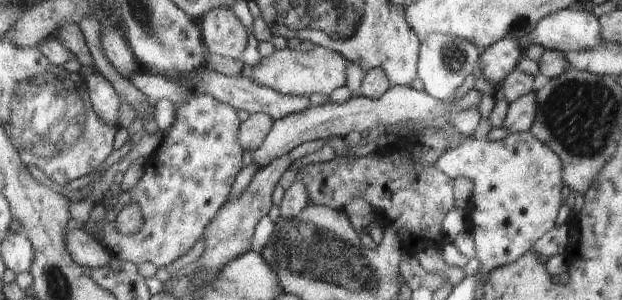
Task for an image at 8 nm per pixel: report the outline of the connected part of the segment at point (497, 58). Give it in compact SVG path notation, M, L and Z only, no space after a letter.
M505 38L497 41L491 48L485 49L482 72L487 81L501 85L505 75L509 76L520 65L519 57L524 56L523 44L515 39Z

